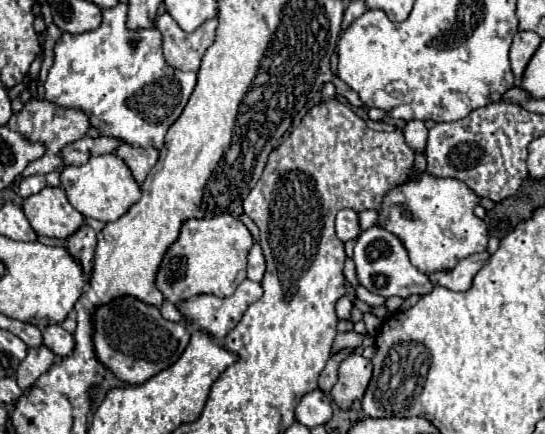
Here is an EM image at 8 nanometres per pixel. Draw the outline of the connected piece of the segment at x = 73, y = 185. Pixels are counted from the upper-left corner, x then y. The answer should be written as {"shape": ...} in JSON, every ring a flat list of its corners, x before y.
{"shape":[[116,154,92,156,82,166,64,166,60,170,60,182,62,182,60,186,66,192,68,202,80,214,84,214,88,218,102,220,102,222,118,220,140,200,140,186,136,184,126,162]]}

